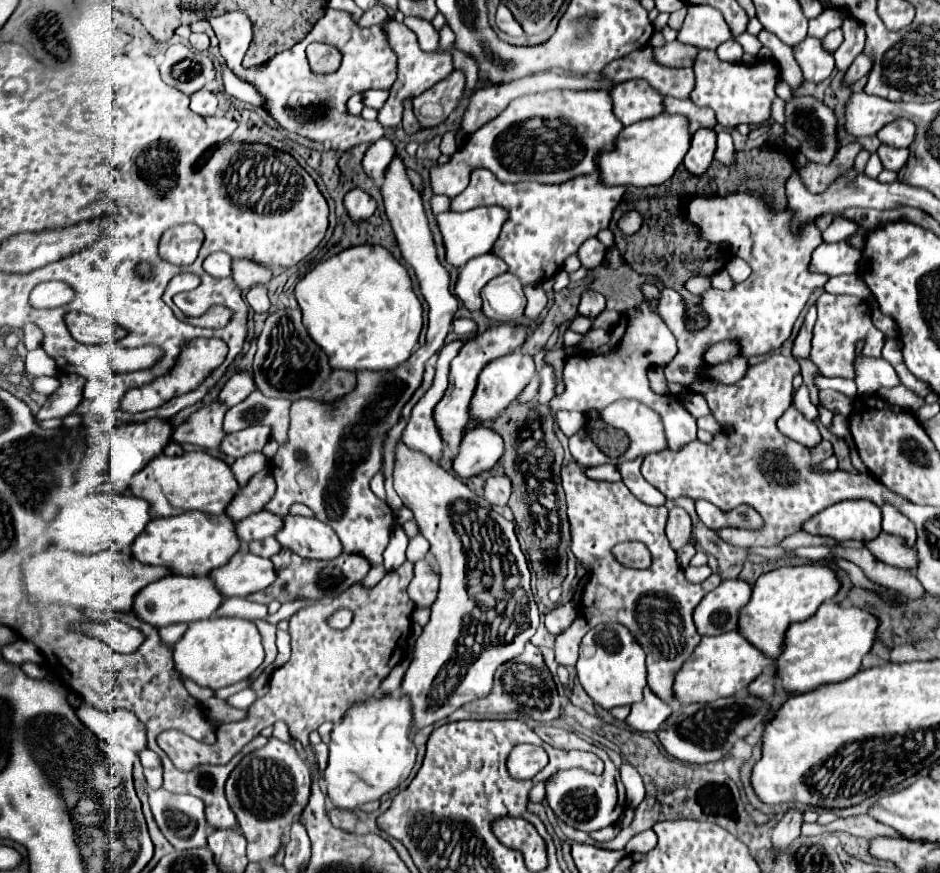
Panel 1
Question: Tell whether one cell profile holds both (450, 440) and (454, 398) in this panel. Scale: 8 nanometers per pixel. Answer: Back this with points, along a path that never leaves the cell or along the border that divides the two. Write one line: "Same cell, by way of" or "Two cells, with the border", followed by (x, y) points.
Same cell, by way of (445, 419)

